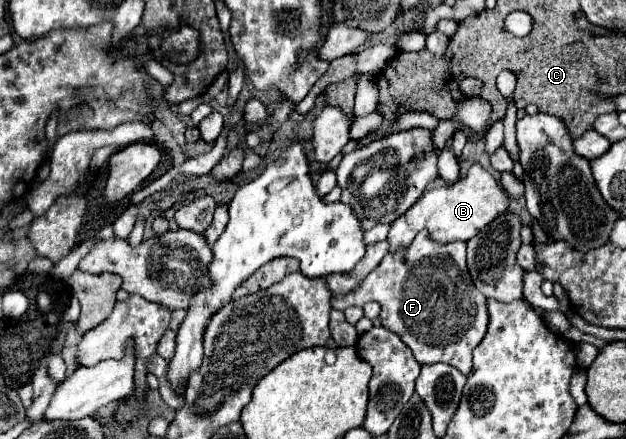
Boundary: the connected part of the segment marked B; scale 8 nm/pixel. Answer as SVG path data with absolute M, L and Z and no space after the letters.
M472 165L466 173L466 177L458 179L456 183L436 187L424 193L422 201L418 205L412 205L402 217L398 217L390 225L390 253L396 253L400 247L408 247L416 233L426 229L430 233L430 239L436 243L452 243L452 241L468 241L472 239L486 223L490 223L494 217L508 211L508 195L498 185L498 181L480 165Z

